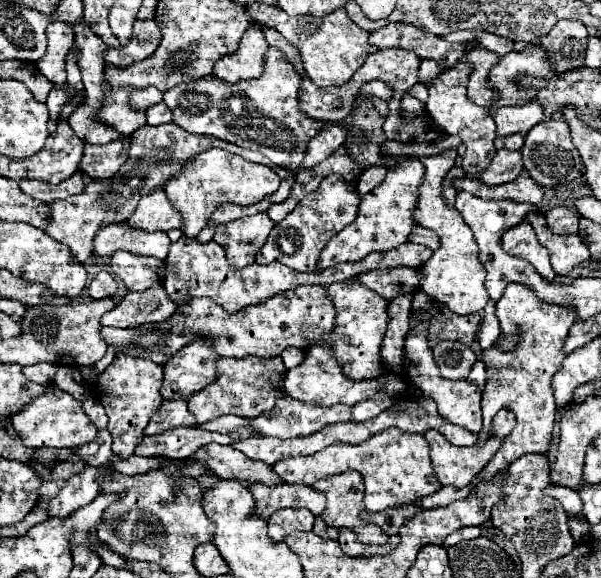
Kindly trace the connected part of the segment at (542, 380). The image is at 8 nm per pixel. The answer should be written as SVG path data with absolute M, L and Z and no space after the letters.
M507 286L503 298L497 302L497 318L501 322L503 334L519 334L521 340L517 344L517 350L513 354L501 354L499 350L485 350L481 354L486 367L486 383L481 399L483 417L483 430L478 434L478 446L483 446L489 439L489 428L495 414L502 408L511 410L517 418L515 428L511 434L503 440L497 454L489 460L489 464L481 470L481 474L465 488L457 486L441 486L437 492L423 496L415 502L421 510L441 508L455 500L463 500L469 494L475 492L475 488L481 482L491 482L497 474L505 472L511 462L521 458L523 454L547 454L551 438L553 438L553 424L557 414L557 404L551 390L551 378L559 370L563 358L567 356L563 352L563 344L567 340L569 328L573 326L575 318L569 314L569 310L561 310L561 306L545 306L545 302L537 302L537 296L531 290L525 290L525 286Z

